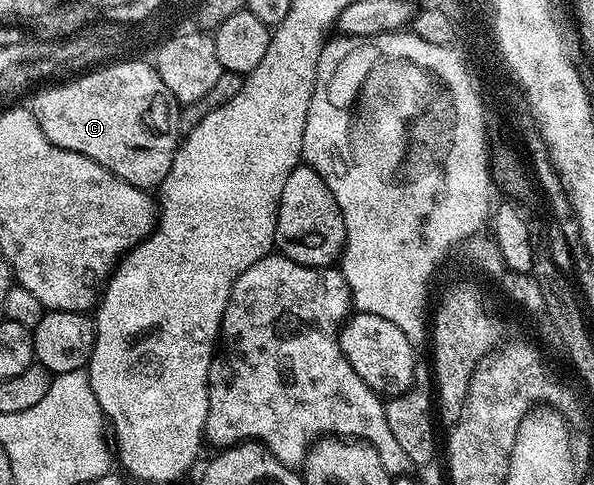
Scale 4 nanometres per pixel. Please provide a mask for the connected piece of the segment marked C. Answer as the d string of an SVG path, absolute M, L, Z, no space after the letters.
M127 64L123 68L113 68L102 75L90 76L82 84L56 88L45 95L36 95L28 100L28 110L36 118L40 130L56 146L84 154L111 174L118 176L137 188L157 189L166 180L168 170L172 170L174 156L178 153L180 133L178 130L178 99L164 86L161 73L155 74L138 64Z

